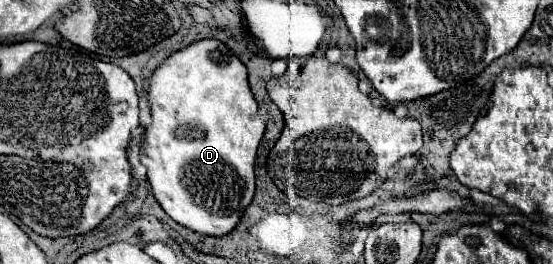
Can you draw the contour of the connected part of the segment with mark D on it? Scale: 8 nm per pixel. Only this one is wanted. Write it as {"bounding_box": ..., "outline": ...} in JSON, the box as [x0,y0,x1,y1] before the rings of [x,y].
{"bounding_box":[139,39,265,235],"outline":[[[199,39],[189,43],[187,47],[171,53],[151,75],[149,79],[149,93],[147,93],[147,101],[151,107],[151,125],[145,127],[145,135],[143,135],[143,143],[139,149],[139,159],[147,169],[147,179],[151,185],[151,191],[155,195],[155,199],[159,201],[159,205],[163,207],[163,211],[177,221],[179,225],[189,227],[191,231],[203,233],[203,235],[225,235],[231,229],[235,229],[235,223],[239,223],[241,213],[247,209],[247,205],[253,201],[253,193],[255,193],[255,155],[257,155],[257,145],[265,133],[265,121],[259,115],[259,105],[249,89],[249,81],[247,81],[247,69],[245,65],[239,61],[239,57],[219,39]]]}

